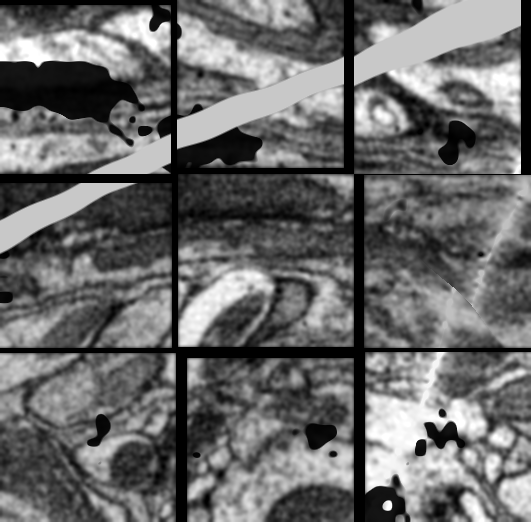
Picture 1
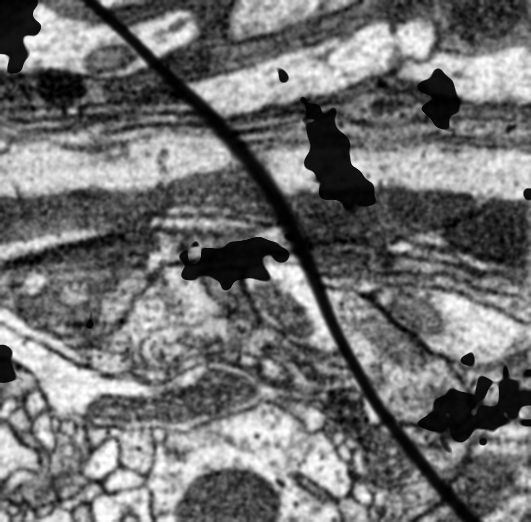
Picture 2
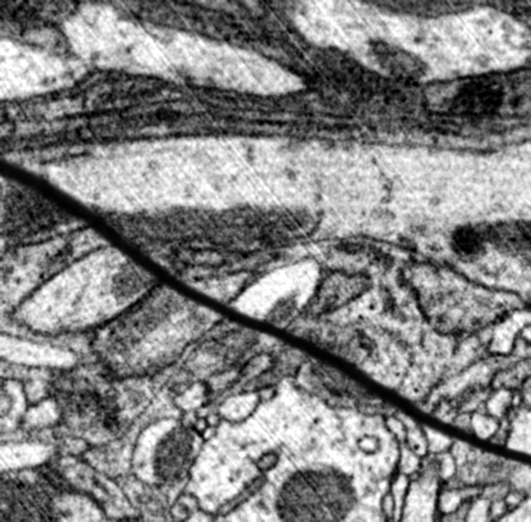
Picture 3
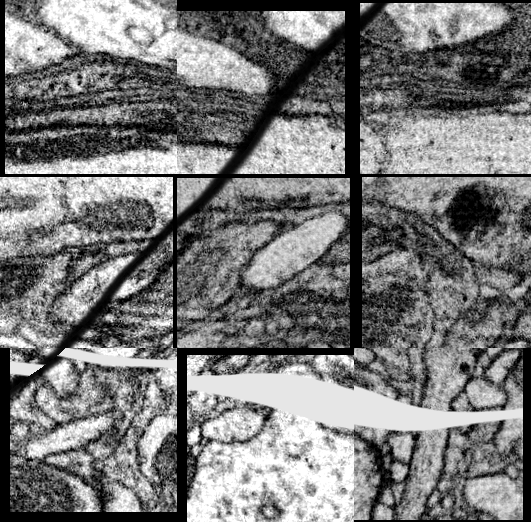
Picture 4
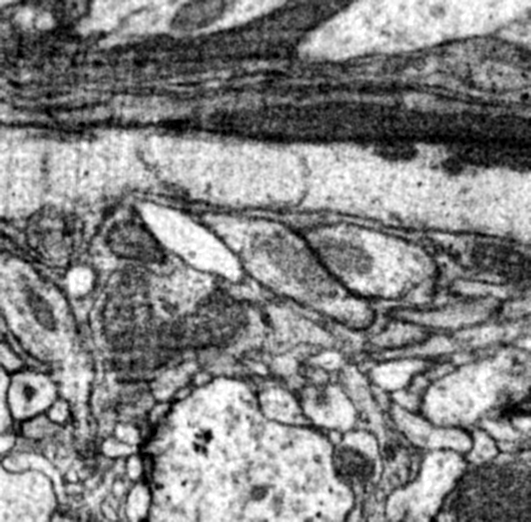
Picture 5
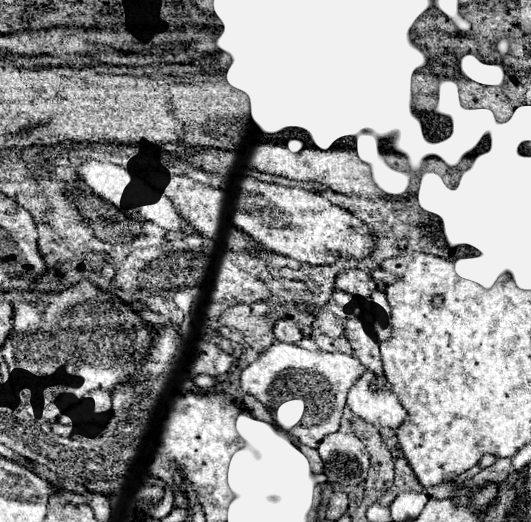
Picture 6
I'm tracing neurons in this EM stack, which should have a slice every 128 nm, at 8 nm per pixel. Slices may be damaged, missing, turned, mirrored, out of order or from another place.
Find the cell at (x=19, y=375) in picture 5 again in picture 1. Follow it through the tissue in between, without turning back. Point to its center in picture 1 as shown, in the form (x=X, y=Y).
(x=493, y=462)

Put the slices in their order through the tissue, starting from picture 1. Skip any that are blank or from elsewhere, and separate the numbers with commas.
1, 2, 3, 4, 5, 6

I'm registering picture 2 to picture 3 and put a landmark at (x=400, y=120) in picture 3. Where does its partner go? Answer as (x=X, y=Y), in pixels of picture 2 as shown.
(x=141, y=103)

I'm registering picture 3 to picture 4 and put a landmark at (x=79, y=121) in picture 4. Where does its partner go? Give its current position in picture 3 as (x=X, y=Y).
(x=62, y=138)

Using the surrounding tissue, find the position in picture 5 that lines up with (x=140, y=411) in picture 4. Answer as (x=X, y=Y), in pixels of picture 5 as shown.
(x=389, y=423)

